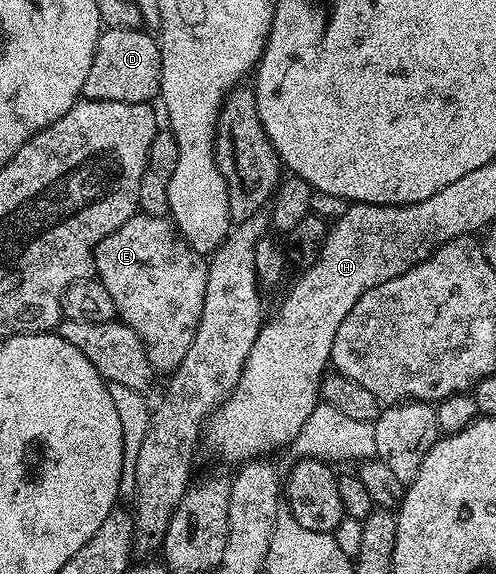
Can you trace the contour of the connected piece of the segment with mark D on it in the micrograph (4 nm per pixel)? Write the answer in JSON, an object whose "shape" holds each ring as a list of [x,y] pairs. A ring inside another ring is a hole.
{"shape":[[[103,28],[98,35],[92,67],[84,78],[82,97],[87,101],[115,101],[116,103],[150,103],[158,97],[160,87],[159,42],[142,30]]]}

